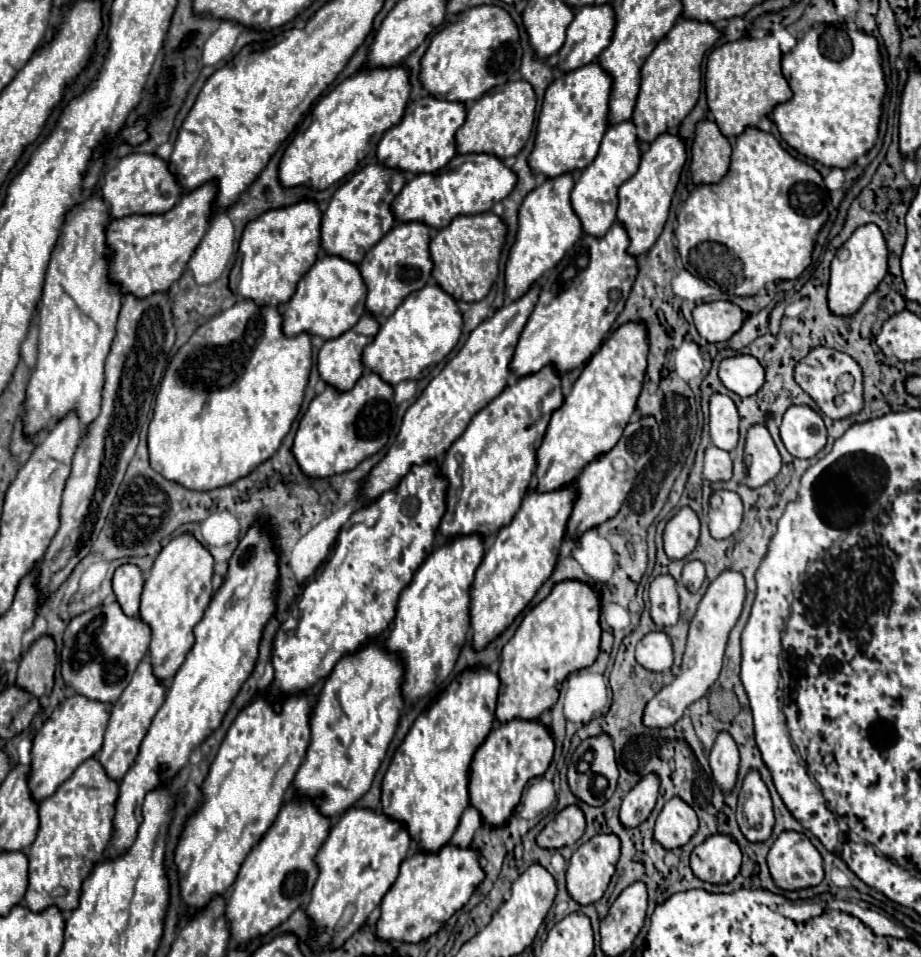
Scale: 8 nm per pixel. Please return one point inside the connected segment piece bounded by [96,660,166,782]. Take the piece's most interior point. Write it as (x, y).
(130, 717)

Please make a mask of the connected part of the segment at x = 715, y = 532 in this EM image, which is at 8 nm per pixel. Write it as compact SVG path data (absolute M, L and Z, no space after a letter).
M716 490L710 498L708 526L714 538L732 536L742 522L742 500L732 490Z

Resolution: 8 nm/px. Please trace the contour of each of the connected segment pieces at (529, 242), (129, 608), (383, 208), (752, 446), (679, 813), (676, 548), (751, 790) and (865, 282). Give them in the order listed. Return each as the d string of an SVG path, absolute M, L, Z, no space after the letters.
M564 174L558 178L544 180L536 186L522 202L518 212L518 232L516 240L508 252L506 262L506 286L504 292L510 300L522 298L530 286L540 280L550 268L554 268L564 254L574 246L574 242L582 236L582 226L578 216L570 204L570 192L574 186L574 176Z
M124 564L114 572L112 588L116 600L126 616L136 616L140 608L140 594L142 594L142 572L134 564Z
M370 164L346 180L332 196L320 220L320 244L324 254L344 258L358 266L364 254L394 226L390 204L402 186L404 174L400 170L388 170L380 164Z
M754 424L748 430L744 444L744 466L746 466L746 484L758 488L772 480L782 466L780 452L764 424Z
M676 796L668 800L660 810L654 828L654 838L666 850L670 850L684 846L692 838L692 834L696 834L696 830L698 830L696 812L682 798Z
M682 506L664 528L664 550L668 558L680 560L688 556L694 550L698 536L700 536L698 516L690 506Z
M750 768L742 780L738 794L738 826L750 842L762 842L770 836L774 826L772 798L758 770Z
M864 224L852 232L852 236L840 246L830 266L830 288L828 306L834 314L854 314L864 298L876 290L888 270L888 250L886 240L876 224Z

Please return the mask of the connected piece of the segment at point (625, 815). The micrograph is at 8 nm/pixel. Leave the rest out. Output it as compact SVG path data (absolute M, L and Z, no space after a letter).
M650 772L646 774L622 800L620 822L628 828L640 826L652 812L660 788L660 776Z

